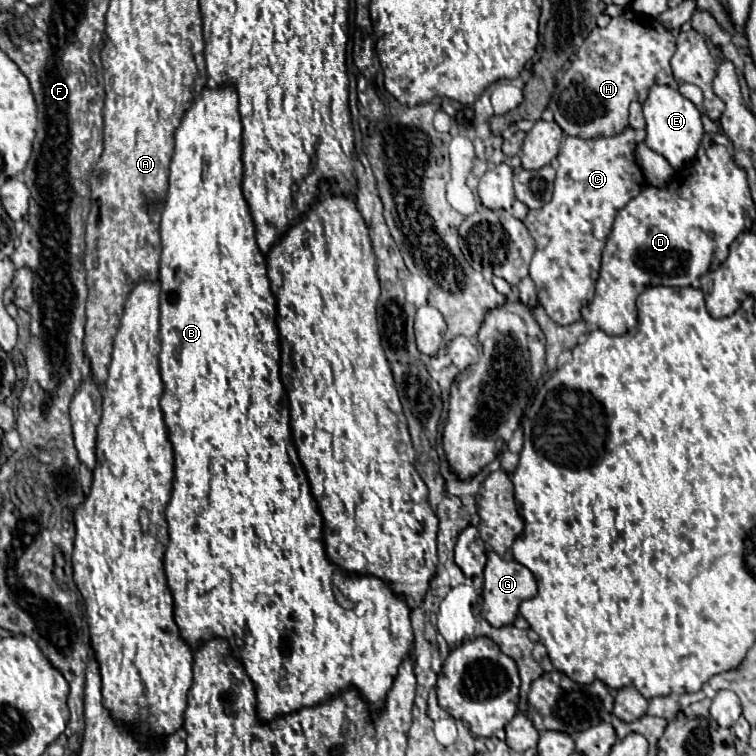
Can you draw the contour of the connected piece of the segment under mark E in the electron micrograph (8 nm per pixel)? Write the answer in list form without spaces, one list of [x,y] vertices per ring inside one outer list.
[[[652,85],[648,99],[644,101],[644,117],[646,117],[646,131],[648,131],[646,145],[654,153],[666,157],[674,169],[684,167],[684,163],[690,163],[696,157],[696,151],[704,135],[702,115],[690,99],[680,95],[676,87]]]

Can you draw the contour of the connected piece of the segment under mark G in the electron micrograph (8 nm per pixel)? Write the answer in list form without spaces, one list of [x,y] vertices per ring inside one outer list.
[[[488,551],[488,563],[484,567],[484,603],[482,603],[482,617],[492,625],[492,627],[506,627],[512,625],[516,615],[518,615],[518,607],[524,599],[532,599],[536,597],[538,589],[536,589],[536,579],[534,575],[520,563],[516,561],[504,561],[502,557],[498,557],[494,551]]]

